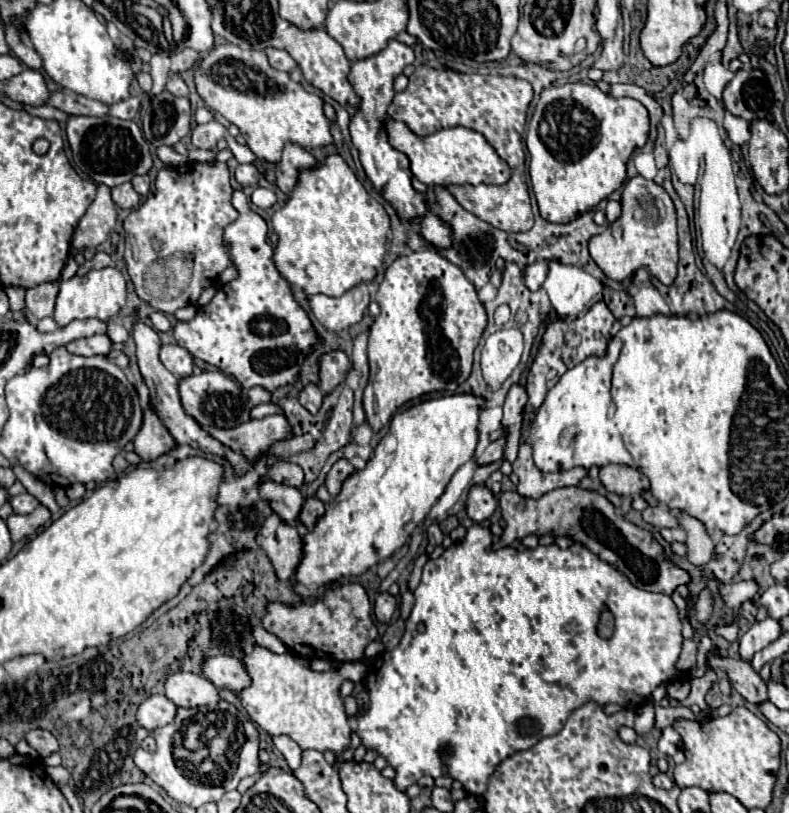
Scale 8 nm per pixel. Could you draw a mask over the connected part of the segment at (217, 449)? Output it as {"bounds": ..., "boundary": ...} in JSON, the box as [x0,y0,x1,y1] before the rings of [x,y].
{"bounds":[133,324,251,474],"boundary":[[[135,324],[133,328],[133,338],[135,338],[135,344],[137,344],[137,360],[139,360],[139,370],[145,378],[145,384],[149,389],[149,398],[151,398],[151,408],[157,412],[157,416],[161,418],[161,422],[165,424],[165,428],[169,430],[169,434],[181,442],[181,444],[189,444],[193,448],[201,448],[205,452],[213,452],[213,454],[221,454],[225,456],[233,466],[235,466],[235,472],[241,474],[241,472],[247,472],[251,468],[251,464],[237,452],[231,452],[227,446],[223,446],[221,442],[213,440],[211,436],[205,436],[205,430],[191,418],[185,414],[185,410],[181,408],[181,402],[179,402],[179,392],[177,392],[177,378],[165,370],[165,366],[161,364],[159,360],[159,348],[161,348],[161,340],[157,336],[157,332],[151,328],[151,326],[145,326],[145,324]]]}

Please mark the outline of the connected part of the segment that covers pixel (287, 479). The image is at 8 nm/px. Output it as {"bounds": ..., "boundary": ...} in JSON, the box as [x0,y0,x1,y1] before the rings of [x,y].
{"bounds":[269,460,305,492],"boundary":[[[277,460],[277,464],[269,466],[269,478],[275,480],[277,484],[285,484],[285,486],[293,486],[297,490],[303,492],[305,488],[305,478],[303,478],[303,472],[297,464],[291,464],[291,462],[283,462],[283,460]]]}

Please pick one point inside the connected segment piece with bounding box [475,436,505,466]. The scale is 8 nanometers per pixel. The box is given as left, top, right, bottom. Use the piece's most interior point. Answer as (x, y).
(494, 452)

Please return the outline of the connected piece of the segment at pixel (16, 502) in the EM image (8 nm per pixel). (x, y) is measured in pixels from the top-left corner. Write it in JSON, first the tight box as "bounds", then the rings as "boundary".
{"bounds":[11,494,39,514],"boundary":[[[19,494],[19,496],[13,496],[11,498],[11,506],[13,506],[13,512],[15,514],[29,514],[33,512],[37,506],[39,506],[39,500],[31,494]]]}

